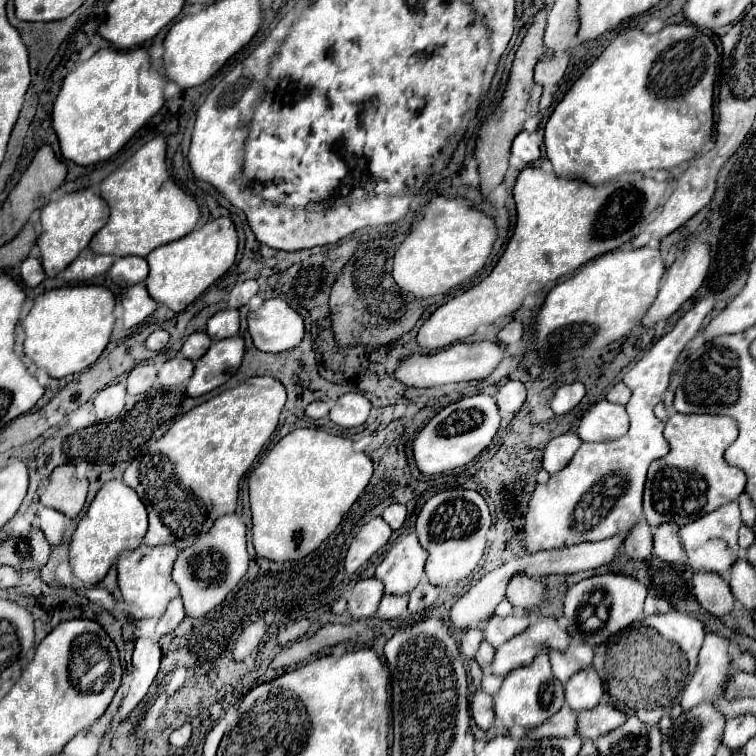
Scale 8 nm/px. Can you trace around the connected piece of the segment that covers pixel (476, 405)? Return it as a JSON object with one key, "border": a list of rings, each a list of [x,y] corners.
{"border":[[[477,394],[471,398],[463,398],[455,404],[449,404],[439,414],[435,414],[431,422],[417,434],[413,442],[413,456],[417,468],[421,470],[421,474],[441,474],[471,462],[491,444],[499,426],[501,416],[493,396]]]}

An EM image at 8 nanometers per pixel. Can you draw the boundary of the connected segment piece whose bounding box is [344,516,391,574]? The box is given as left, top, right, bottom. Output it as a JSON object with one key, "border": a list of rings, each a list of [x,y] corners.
{"border":[[[377,516],[377,518],[369,520],[359,530],[359,534],[353,538],[353,542],[349,546],[349,552],[344,561],[347,574],[353,574],[359,566],[363,566],[381,546],[387,544],[389,536],[391,536],[391,528],[383,518]]]}

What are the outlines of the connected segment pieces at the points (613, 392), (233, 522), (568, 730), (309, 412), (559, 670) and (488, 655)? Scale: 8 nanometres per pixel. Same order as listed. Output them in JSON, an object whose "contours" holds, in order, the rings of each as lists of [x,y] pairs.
{"contours":[[[[623,382],[615,384],[615,386],[609,390],[607,400],[609,400],[609,402],[615,402],[615,404],[627,404],[627,400],[629,400],[629,388],[627,388]]],[[[235,514],[221,516],[203,538],[199,538],[191,548],[181,550],[173,566],[173,580],[181,590],[187,616],[203,616],[221,604],[247,572],[247,562],[249,556],[245,546],[245,524],[239,522]]],[[[567,704],[555,714],[551,716],[551,720],[547,720],[543,726],[531,730],[531,738],[569,738],[575,736],[575,720],[577,714],[567,708]]],[[[313,402],[305,408],[305,416],[313,418],[313,420],[319,420],[319,418],[325,418],[329,414],[329,404],[327,402]]],[[[571,644],[565,654],[549,652],[553,676],[565,684],[575,672],[579,672],[587,666],[593,666],[593,656],[595,656],[595,652],[587,644]]],[[[483,640],[483,644],[481,644],[479,650],[477,650],[477,656],[475,656],[477,664],[479,664],[485,672],[489,672],[489,666],[491,666],[491,660],[493,660],[493,658],[495,658],[495,650],[493,650],[493,646],[491,646],[489,642]]]]}

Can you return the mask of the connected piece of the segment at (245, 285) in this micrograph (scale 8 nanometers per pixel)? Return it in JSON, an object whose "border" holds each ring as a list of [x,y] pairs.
{"border":[[[245,280],[245,282],[237,284],[237,286],[233,286],[233,290],[229,292],[229,302],[227,302],[229,308],[245,306],[249,302],[249,298],[257,294],[257,288],[259,288],[257,280]]]}

